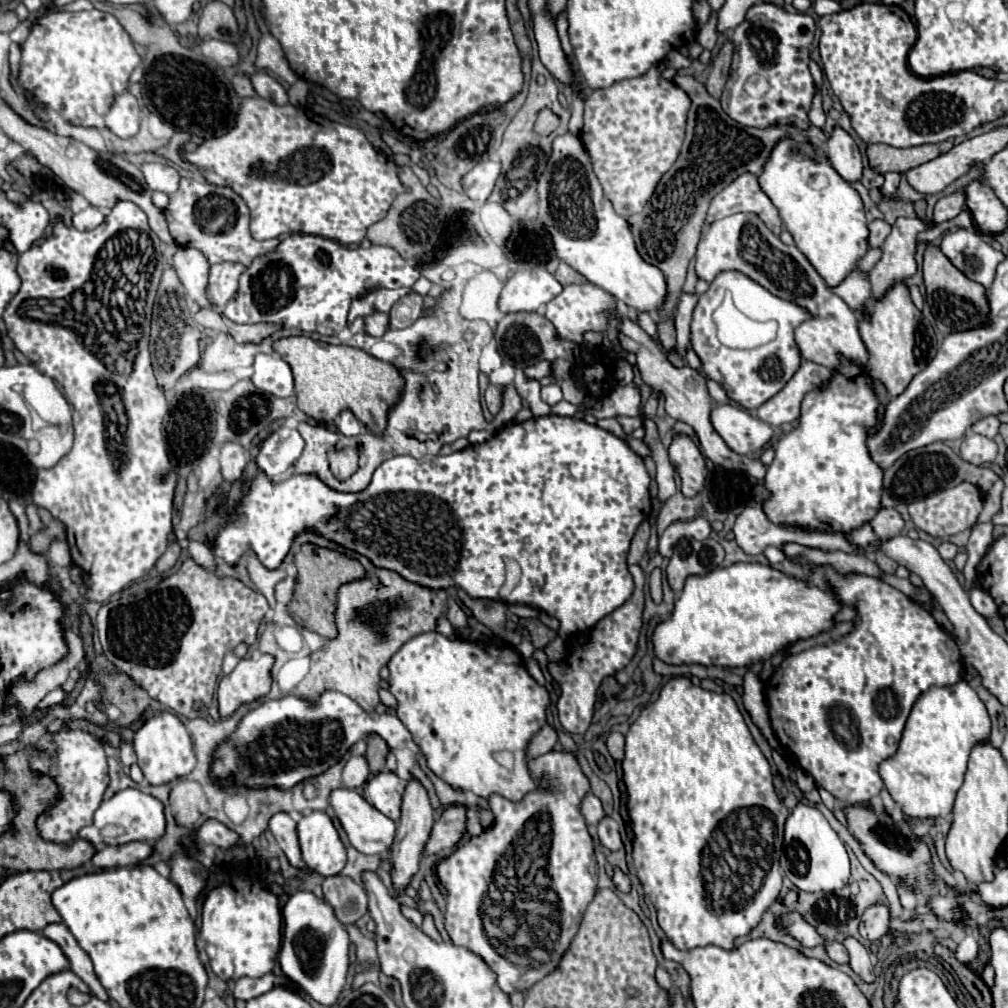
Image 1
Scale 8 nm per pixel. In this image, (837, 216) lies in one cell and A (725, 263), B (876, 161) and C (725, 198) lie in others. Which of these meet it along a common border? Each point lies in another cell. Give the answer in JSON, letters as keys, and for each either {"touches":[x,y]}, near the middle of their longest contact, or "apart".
{"A":{"touches":[811,264]},"B":"apart","C":{"touches":[771,202]}}

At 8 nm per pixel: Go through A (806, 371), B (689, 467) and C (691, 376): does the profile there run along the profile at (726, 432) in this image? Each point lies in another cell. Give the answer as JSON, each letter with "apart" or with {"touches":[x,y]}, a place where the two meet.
{"A":{"touches":[763,421]},"B":"apart","C":{"touches":[723,438]}}

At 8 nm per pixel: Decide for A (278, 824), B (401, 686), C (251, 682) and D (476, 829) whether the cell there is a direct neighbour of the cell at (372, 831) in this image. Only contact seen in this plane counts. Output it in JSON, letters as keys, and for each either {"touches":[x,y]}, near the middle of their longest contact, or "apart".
{"A":"apart","B":"apart","C":"apart","D":"apart"}

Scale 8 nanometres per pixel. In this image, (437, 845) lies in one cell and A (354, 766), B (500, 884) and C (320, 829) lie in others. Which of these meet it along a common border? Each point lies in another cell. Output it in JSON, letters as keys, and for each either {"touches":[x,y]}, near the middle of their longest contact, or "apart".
{"A":"apart","B":{"touches":[457,845]},"C":"apart"}

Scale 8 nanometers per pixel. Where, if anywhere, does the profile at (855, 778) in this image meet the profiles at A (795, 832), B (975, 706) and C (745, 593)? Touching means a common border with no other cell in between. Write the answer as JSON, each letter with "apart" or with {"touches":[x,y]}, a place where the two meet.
{"A":"apart","B":{"touches":[905,723]},"C":{"touches":[823,590]}}

